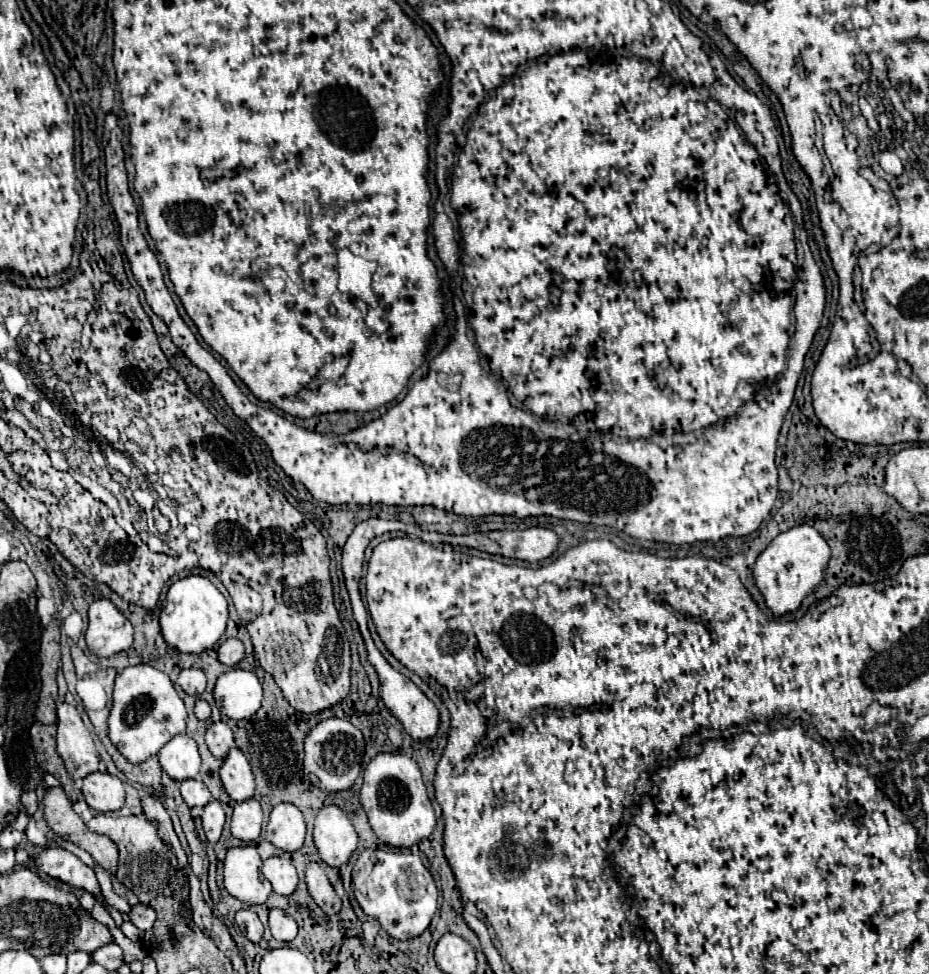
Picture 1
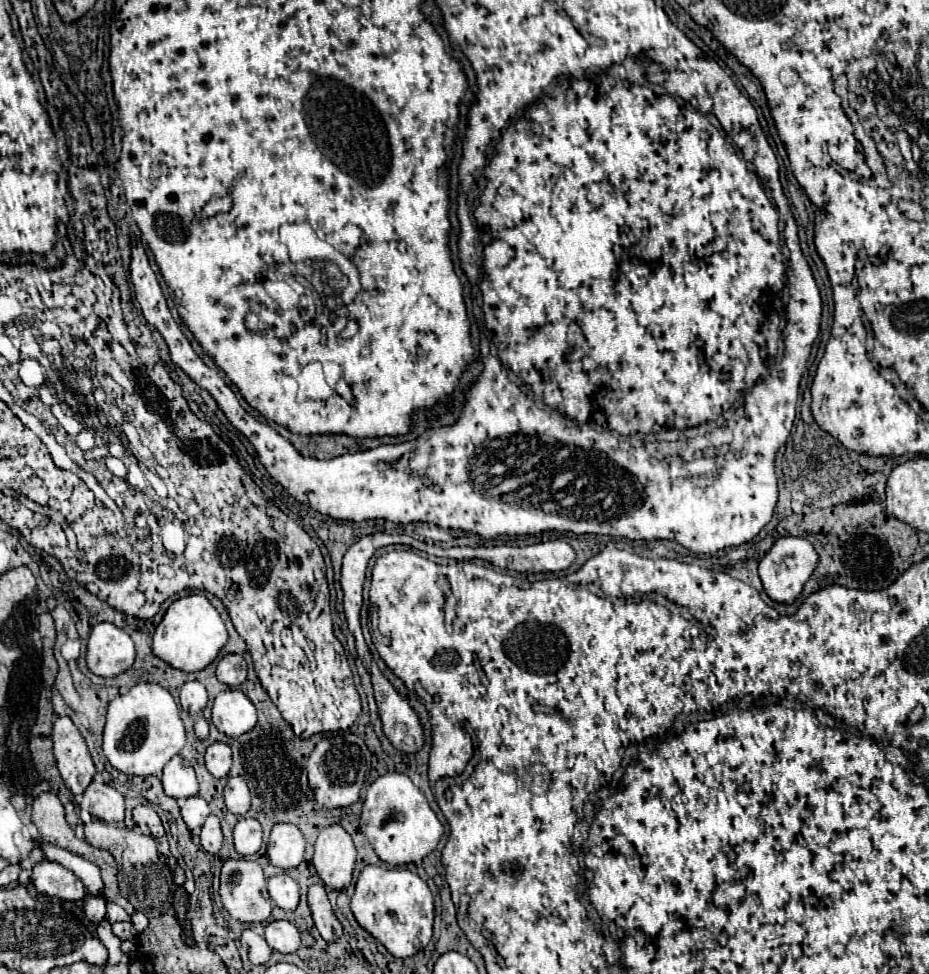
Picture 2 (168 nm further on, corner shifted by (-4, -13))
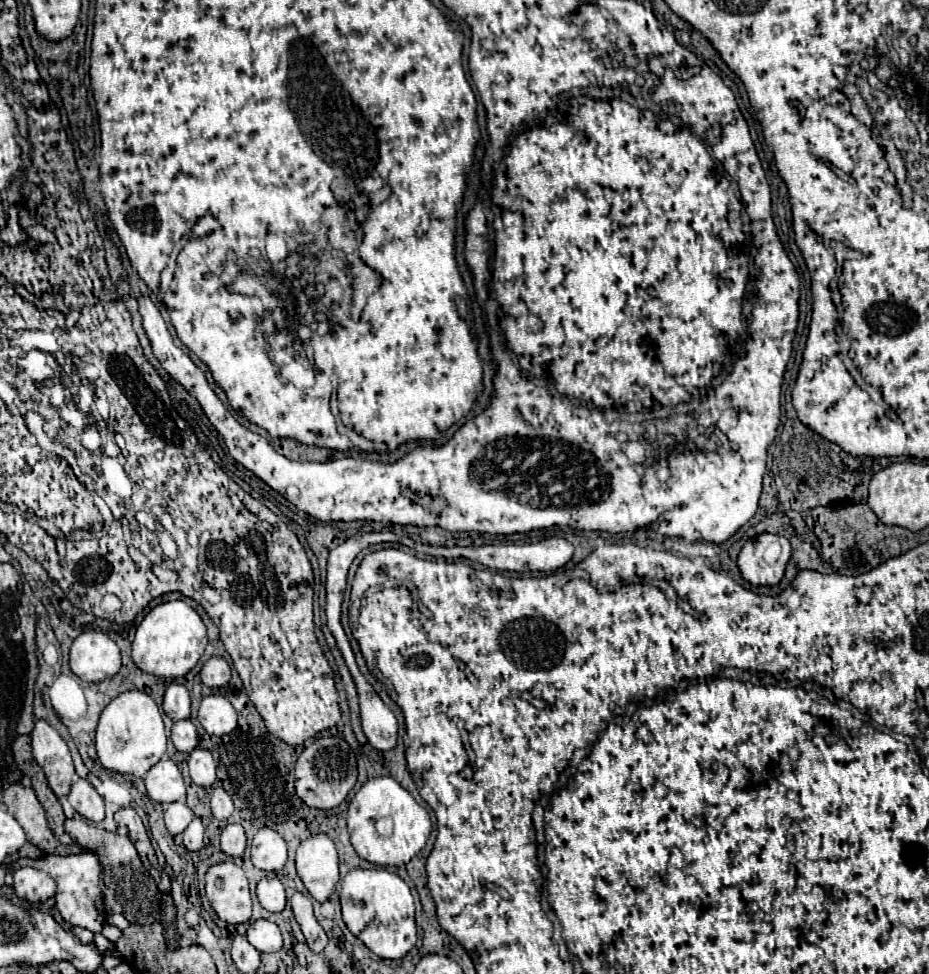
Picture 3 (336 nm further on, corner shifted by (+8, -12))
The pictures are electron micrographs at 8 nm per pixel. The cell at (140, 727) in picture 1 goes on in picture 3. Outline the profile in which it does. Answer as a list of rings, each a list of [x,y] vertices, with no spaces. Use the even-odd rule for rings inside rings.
[[[129,690],[113,698],[101,712],[95,744],[103,768],[143,778],[145,772],[161,760],[167,748],[165,726],[155,700],[139,690]]]

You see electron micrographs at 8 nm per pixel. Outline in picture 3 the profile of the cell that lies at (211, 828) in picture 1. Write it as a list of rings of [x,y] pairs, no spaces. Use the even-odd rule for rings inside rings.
[[[193,818],[191,824],[185,828],[185,832],[183,832],[183,844],[191,852],[197,852],[197,850],[203,848],[203,824],[201,824],[201,820]]]

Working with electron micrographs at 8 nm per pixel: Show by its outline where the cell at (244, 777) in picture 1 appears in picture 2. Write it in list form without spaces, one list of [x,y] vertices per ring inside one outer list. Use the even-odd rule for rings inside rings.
[[[241,775],[227,777],[225,785],[225,805],[235,815],[245,815],[251,807],[251,793]]]

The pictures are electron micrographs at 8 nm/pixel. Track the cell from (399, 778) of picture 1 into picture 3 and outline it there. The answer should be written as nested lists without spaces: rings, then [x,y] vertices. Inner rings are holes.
[[[381,776],[367,780],[349,802],[347,830],[351,834],[353,848],[361,858],[379,866],[401,866],[425,846],[431,834],[431,820],[427,810],[419,806],[397,780]]]

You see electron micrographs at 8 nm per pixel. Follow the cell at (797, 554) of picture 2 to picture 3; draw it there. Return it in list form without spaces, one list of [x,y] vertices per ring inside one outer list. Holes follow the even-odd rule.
[[[763,532],[743,544],[737,566],[753,586],[773,586],[781,582],[789,558],[791,546],[787,538]]]

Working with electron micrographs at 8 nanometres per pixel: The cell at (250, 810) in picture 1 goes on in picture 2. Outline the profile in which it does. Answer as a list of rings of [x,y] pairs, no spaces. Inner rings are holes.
[[[241,817],[235,825],[233,831],[235,837],[235,849],[237,853],[249,857],[255,855],[261,847],[261,839],[263,839],[263,831],[261,831],[261,823],[253,817]]]

